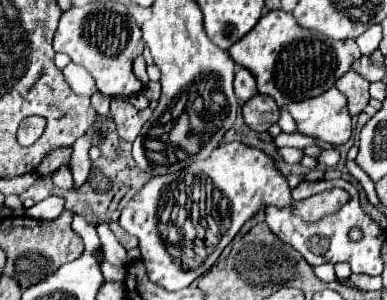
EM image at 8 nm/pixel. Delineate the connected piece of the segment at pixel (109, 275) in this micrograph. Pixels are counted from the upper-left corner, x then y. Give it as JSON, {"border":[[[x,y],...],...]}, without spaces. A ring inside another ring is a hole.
{"border":[[[103,260],[101,268],[103,268],[103,276],[105,276],[105,280],[121,282],[121,284],[123,284],[125,278],[127,278],[127,270],[125,270],[125,266],[123,266],[123,268],[117,268],[117,266],[111,266],[107,260]]]}

